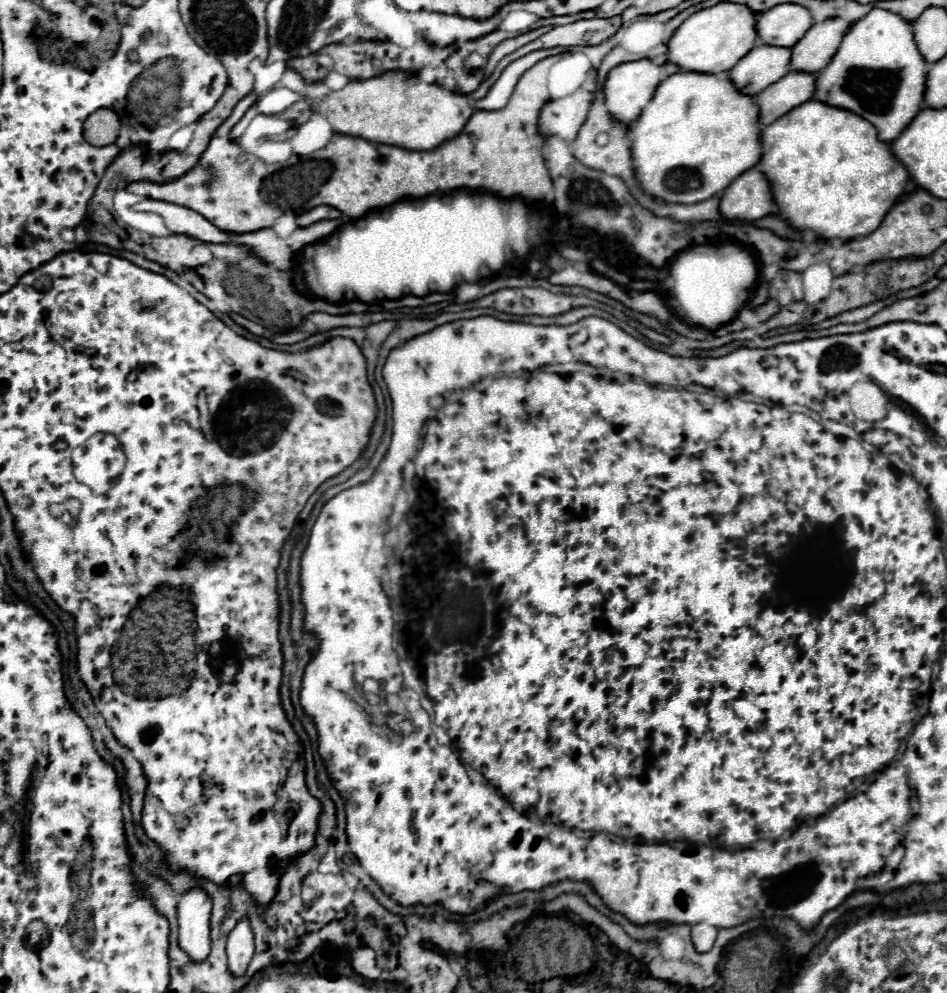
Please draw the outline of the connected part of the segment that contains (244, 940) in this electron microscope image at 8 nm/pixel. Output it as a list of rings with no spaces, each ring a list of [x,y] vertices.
[[[242,917],[236,927],[228,933],[226,941],[228,969],[232,975],[244,975],[252,955],[254,955],[254,933],[248,917]]]

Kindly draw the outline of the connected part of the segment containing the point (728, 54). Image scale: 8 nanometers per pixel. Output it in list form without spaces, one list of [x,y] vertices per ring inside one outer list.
[[[722,1],[710,9],[696,11],[688,17],[674,37],[668,43],[668,61],[680,65],[686,71],[700,71],[700,73],[714,73],[724,75],[748,49],[758,45],[760,37],[756,37],[756,13],[742,3],[728,3]]]

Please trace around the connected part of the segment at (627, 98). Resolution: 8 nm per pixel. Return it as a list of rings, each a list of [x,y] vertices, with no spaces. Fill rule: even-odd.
[[[638,59],[638,61],[622,63],[608,73],[606,85],[604,85],[604,95],[606,95],[608,111],[616,121],[630,125],[632,121],[636,121],[636,117],[640,117],[640,113],[644,111],[648,101],[654,97],[656,87],[660,85],[660,69],[662,69],[660,63],[656,63],[654,59]]]

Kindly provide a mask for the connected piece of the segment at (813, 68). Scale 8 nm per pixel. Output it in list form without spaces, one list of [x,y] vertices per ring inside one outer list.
[[[814,25],[792,47],[792,69],[818,73],[834,57],[848,27],[840,25]]]

